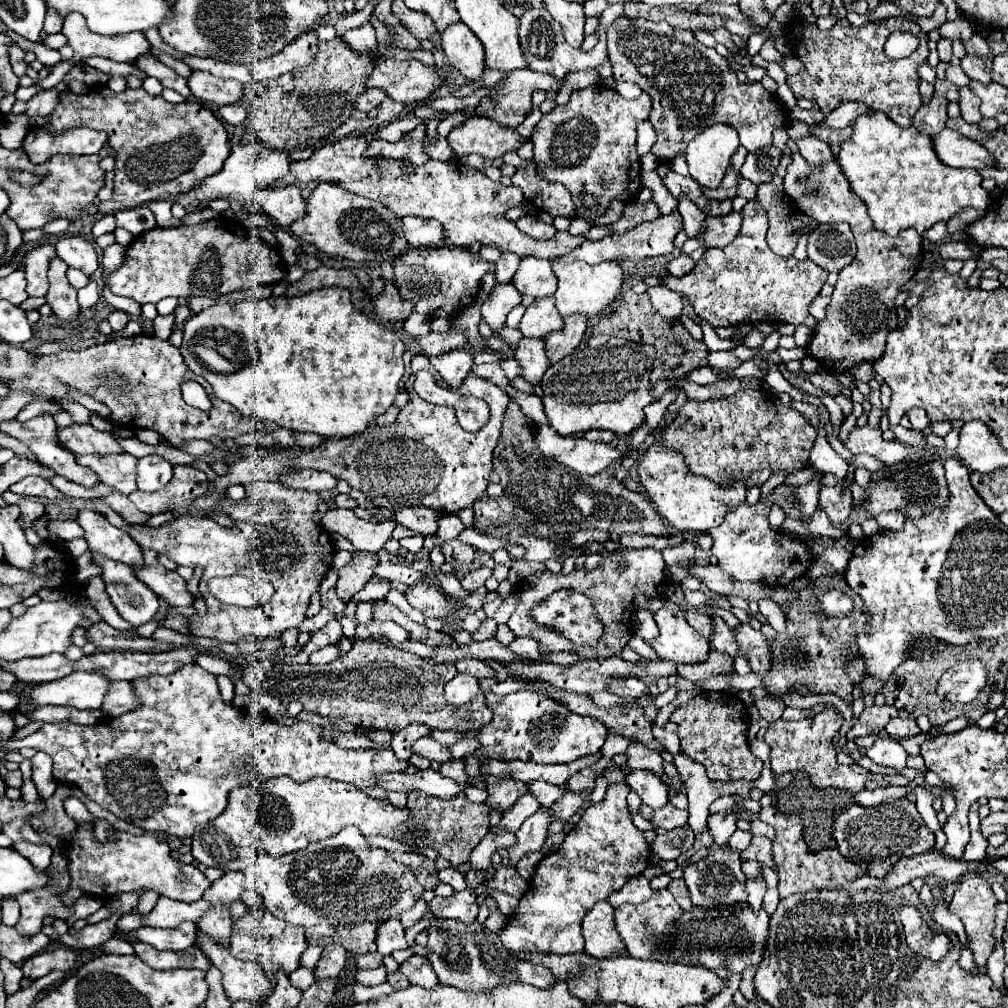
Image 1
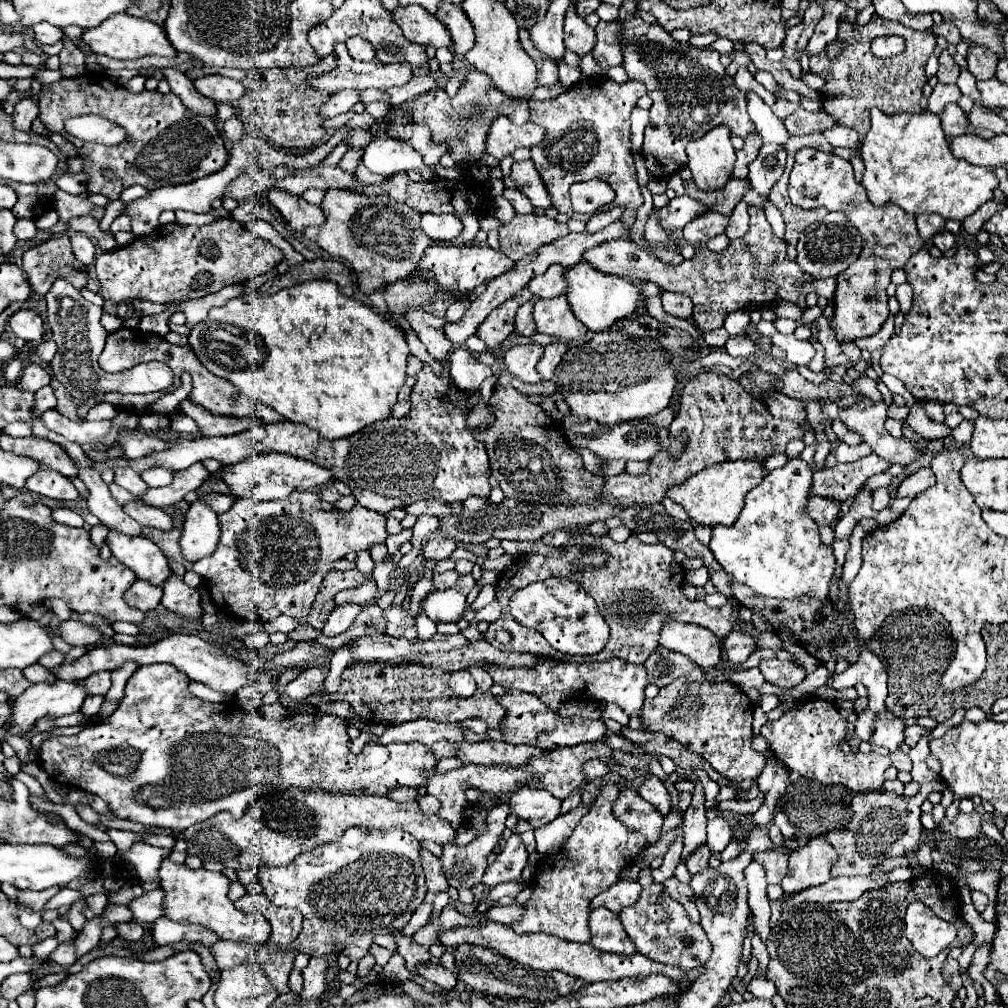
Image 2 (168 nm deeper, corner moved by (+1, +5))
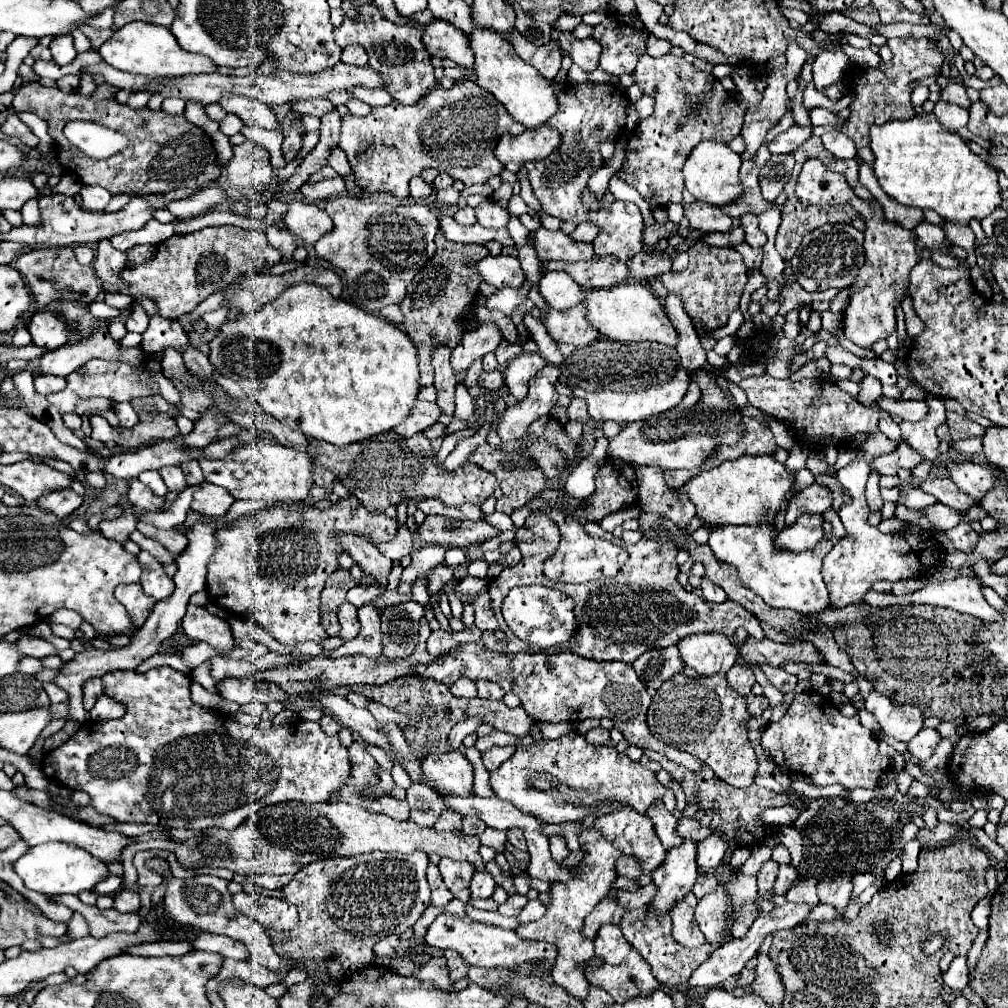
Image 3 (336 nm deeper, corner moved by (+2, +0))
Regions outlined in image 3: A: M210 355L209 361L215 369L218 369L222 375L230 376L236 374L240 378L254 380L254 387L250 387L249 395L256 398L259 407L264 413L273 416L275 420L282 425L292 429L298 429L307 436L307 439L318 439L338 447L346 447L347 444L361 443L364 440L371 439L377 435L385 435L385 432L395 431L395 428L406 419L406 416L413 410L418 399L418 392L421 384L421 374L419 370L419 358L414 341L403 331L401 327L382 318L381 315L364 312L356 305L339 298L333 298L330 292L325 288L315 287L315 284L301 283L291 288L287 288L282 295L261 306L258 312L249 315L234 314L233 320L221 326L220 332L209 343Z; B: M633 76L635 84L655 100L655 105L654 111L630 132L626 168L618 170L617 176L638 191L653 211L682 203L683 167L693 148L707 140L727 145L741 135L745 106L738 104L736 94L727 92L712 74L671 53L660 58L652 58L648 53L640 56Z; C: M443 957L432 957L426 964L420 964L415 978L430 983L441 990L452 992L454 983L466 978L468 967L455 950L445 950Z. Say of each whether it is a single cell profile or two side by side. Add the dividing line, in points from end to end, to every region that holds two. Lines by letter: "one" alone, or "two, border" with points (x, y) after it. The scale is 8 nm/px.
A: one
B: one
C: two, border (444, 955), (448, 966), (448, 978), (453, 983)

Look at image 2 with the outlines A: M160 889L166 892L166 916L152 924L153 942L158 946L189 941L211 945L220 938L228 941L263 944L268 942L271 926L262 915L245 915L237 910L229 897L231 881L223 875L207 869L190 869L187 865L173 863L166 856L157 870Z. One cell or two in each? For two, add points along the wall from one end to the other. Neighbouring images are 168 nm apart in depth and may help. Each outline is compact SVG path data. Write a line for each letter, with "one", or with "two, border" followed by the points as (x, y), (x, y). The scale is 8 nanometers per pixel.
A: two, border (166, 916), (181, 922), (190, 921), (202, 925), (213, 931), (219, 938)

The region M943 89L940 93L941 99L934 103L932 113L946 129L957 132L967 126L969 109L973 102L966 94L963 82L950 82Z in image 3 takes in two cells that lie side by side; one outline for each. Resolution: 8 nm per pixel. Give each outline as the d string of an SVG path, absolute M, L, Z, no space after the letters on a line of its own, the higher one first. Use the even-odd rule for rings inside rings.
M950 82L946 88L941 90L940 97L945 102L958 106L959 108L964 108L969 111L971 105L973 104L966 94L966 88L964 87L963 82Z
M942 99L934 103L932 113L934 113L938 122L942 123L946 129L954 132L967 126L969 121L969 111L964 108L959 108L956 105L949 104Z

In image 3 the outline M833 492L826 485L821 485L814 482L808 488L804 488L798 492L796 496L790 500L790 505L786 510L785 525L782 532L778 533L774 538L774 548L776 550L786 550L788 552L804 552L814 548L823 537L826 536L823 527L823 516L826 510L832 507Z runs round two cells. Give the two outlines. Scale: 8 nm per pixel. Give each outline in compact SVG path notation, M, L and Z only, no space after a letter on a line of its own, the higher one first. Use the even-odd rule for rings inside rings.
M814 482L808 488L804 488L798 492L796 496L790 500L790 505L786 510L785 525L793 526L796 519L806 514L824 514L826 510L832 507L833 492L826 485Z
M806 514L796 519L793 526L785 527L774 538L776 550L804 552L814 548L826 536L821 514Z

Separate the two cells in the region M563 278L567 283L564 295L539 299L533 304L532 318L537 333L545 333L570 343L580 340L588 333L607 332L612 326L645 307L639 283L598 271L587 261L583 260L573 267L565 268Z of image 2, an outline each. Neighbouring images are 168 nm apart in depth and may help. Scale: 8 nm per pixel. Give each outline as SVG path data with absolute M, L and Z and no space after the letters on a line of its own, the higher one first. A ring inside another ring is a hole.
M583 260L573 267L565 268L563 278L567 283L564 298L567 299L568 306L571 306L575 318L587 327L589 333L607 332L612 326L645 307L639 283L598 271L587 261Z
M564 295L551 299L539 299L532 307L532 318L537 333L545 333L564 341L574 342L588 334L587 327L575 318Z

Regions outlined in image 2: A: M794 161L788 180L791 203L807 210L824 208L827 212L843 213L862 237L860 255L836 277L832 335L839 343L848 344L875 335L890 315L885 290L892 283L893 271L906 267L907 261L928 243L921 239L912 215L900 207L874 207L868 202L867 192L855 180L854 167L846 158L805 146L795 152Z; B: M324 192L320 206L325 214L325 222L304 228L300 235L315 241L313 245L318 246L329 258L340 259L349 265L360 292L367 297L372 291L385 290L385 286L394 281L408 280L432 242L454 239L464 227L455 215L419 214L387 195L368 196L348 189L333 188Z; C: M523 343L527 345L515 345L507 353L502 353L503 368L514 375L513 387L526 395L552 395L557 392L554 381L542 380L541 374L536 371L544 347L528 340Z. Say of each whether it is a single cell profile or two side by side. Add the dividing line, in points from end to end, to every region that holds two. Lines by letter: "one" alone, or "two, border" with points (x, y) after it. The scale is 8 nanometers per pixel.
A: one
B: two, border (422, 214), (419, 220), (420, 228), (432, 241)
C: two, border (514, 377), (531, 383), (542, 380)

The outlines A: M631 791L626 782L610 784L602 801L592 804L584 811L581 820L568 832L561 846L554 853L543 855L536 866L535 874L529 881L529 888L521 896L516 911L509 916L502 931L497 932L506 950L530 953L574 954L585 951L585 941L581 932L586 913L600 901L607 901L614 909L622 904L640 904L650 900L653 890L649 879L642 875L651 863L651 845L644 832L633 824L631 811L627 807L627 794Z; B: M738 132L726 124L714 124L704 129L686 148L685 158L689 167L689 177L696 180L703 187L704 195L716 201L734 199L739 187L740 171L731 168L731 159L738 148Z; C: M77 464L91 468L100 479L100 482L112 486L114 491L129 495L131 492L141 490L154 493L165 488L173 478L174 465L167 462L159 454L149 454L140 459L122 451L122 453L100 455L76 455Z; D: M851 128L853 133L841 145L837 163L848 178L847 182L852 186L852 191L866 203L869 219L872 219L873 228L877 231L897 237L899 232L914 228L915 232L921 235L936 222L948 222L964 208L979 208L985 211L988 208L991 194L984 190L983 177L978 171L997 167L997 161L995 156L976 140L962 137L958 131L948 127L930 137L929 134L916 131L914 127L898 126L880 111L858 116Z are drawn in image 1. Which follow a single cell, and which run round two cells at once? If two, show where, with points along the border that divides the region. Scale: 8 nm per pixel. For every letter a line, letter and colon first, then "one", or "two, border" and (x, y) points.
A: two, border (641, 875), (633, 875), (618, 890), (614, 891), (607, 900)
B: two, border (730, 166), (723, 175), (718, 187), (703, 189)
C: two, border (137, 459), (135, 464), (135, 482), (138, 489)
D: two, border (932, 137), (934, 151), (942, 161), (953, 167), (970, 167), (977, 171)

